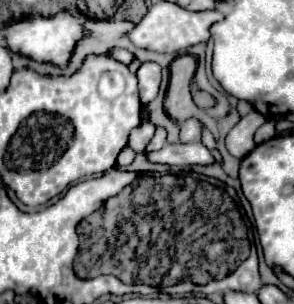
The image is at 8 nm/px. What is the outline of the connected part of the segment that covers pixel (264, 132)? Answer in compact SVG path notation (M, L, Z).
M266 121L262 127L258 127L258 131L256 131L256 135L254 135L254 143L258 145L258 143L264 143L264 141L268 141L268 139L272 139L272 137L276 137L274 121Z

